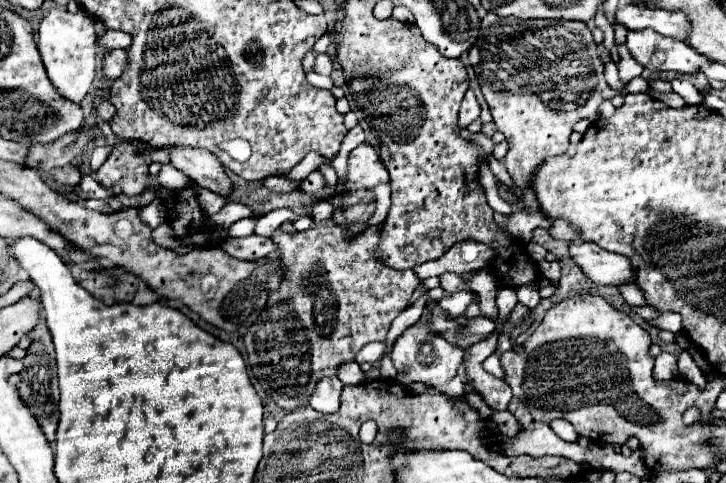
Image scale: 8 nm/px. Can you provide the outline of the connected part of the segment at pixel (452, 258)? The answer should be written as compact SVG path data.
M464 240L453 244L441 258L429 260L425 264L415 266L415 274L425 280L429 276L441 276L445 272L469 272L469 270L483 270L491 266L495 258L495 248L491 244L475 240Z

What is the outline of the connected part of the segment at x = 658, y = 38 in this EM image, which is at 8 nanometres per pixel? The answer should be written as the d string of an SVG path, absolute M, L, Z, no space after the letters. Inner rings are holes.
M627 32L625 46L631 56L651 72L681 72L689 76L697 76L701 72L701 56L695 48L689 48L685 40L665 38L659 32Z

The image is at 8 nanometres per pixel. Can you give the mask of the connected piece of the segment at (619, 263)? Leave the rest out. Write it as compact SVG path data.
M593 242L571 244L571 256L575 258L577 266L595 282L605 286L623 286L623 284L637 284L637 270L631 264L631 258L621 254L607 252Z

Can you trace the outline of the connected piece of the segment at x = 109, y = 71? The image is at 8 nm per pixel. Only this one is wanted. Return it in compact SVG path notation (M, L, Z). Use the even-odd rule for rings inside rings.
M111 50L111 54L107 54L103 60L103 74L111 80L119 78L125 68L127 68L127 52L125 50Z

